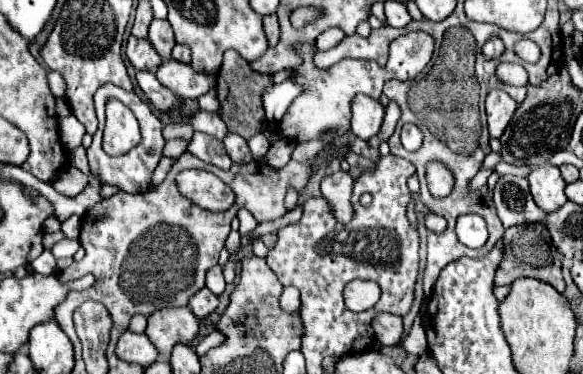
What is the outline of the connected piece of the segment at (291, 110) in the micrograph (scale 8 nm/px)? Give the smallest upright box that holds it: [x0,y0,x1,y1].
[282,45,388,143]

